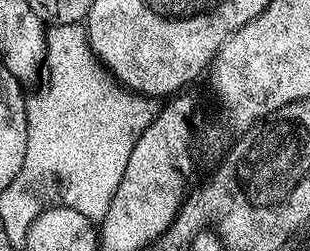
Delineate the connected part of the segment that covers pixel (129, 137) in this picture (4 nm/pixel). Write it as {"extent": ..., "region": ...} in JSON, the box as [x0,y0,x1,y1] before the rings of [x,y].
{"extent":[22,22,156,223],"region":[[[78,22],[76,24],[53,24],[46,33],[46,67],[49,73],[50,82],[46,89],[39,93],[30,93],[26,98],[26,114],[28,115],[28,151],[24,159],[24,168],[22,168],[22,177],[55,177],[58,185],[62,188],[61,204],[70,209],[80,211],[92,223],[101,222],[103,215],[108,211],[108,203],[112,203],[112,195],[116,195],[116,187],[120,187],[120,179],[124,176],[124,167],[128,167],[128,155],[132,155],[132,147],[136,147],[136,141],[150,123],[152,123],[156,114],[156,105],[151,98],[142,96],[141,93],[133,93],[124,85],[117,81],[112,73],[106,68],[98,57],[91,50],[90,43],[86,40],[85,26]]]}

